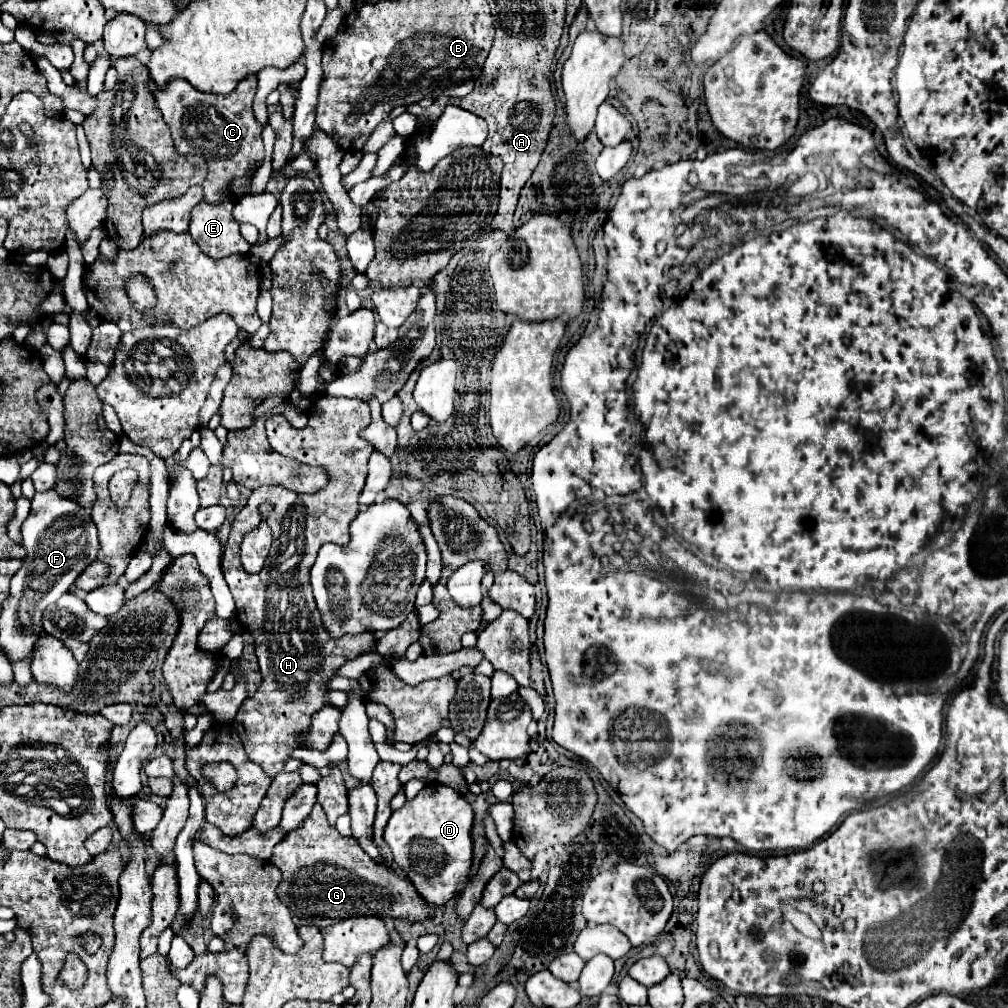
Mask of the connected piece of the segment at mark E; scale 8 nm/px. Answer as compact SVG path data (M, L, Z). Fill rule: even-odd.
M200 201L192 209L188 233L212 259L246 255L250 251L250 245L246 245L246 241L242 239L238 223L232 217L232 207L232 201L222 201L222 205Z

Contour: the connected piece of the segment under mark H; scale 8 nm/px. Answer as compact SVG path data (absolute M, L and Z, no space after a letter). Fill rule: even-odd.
M330 395L316 401L314 421L310 421L304 429L290 427L282 415L270 417L266 421L266 433L268 433L268 441L270 441L272 449L280 455L294 457L296 461L322 467L328 473L330 481L328 481L326 489L320 489L318 493L312 493L312 495L298 495L298 493L286 491L282 487L260 487L260 489L252 491L246 505L234 515L230 539L228 539L224 553L222 553L222 573L224 573L224 579L234 595L234 601L236 601L236 619L256 639L256 657L258 657L260 673L262 673L262 685L258 687L258 691L252 697L246 697L238 715L234 717L234 727L238 729L238 735L244 743L244 749L246 749L250 761L262 765L262 769L266 773L270 773L270 777L276 777L284 769L284 763L288 761L290 753L300 747L296 741L296 735L306 733L310 727L312 713L316 713L318 709L324 707L324 695L326 695L328 681L336 675L336 671L348 659L356 659L360 653L366 653L376 643L374 633L342 635L340 639L334 641L330 637L330 633L324 631L324 627L322 627L322 619L320 619L320 613L316 609L312 589L310 589L310 577L308 577L310 569L316 561L318 549L324 543L333 542L346 547L350 541L348 527L350 527L352 519L358 515L358 497L360 497L362 487L366 483L368 457L374 451L374 447L358 435L360 429L368 427L368 423L370 423L370 407L366 403L356 401L356 399L346 399L346 397L330 397ZM262 503L270 503L274 507L272 513L264 519L272 529L274 541L272 541L272 549L270 549L268 563L264 565L264 569L256 575L250 575L242 569L242 563L240 563L240 543L248 531L252 531L254 527L260 525L260 521L262 521L260 519L260 505Z

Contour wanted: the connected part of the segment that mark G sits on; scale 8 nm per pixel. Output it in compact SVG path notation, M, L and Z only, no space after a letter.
M316 803L310 817L294 829L294 833L286 833L284 839L274 847L274 855L270 859L282 871L282 883L278 885L278 897L298 919L312 919L312 917L330 917L330 919L348 919L348 917L362 917L374 915L380 919L408 919L408 921L422 921L432 915L434 907L428 905L414 885L400 877L396 871L384 867L382 863L374 863L362 847L352 839L344 837L326 821L324 809Z

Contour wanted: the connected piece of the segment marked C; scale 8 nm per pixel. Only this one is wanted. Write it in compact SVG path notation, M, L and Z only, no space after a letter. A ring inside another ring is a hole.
M256 75L244 77L234 93L222 97L214 93L202 93L194 89L182 77L172 77L162 89L154 85L156 107L160 109L166 125L172 131L174 149L178 155L200 155L208 163L208 175L204 181L204 199L218 203L228 197L228 191L234 187L236 195L242 195L246 175L254 163L264 161L262 145L262 125L256 121L252 111L252 101L256 95Z

